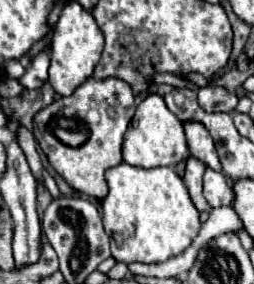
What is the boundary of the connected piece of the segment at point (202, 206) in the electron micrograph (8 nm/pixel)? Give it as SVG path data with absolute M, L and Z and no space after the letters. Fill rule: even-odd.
M191 155L191 157L187 159L187 169L185 169L185 177L183 177L183 181L185 181L187 189L189 189L189 195L191 195L195 207L197 207L199 211L209 211L209 209L211 209L211 207L207 205L207 201L203 199L203 191L201 191L201 179L203 179L205 169L207 169L207 165L205 165L203 161L199 161L197 157Z

